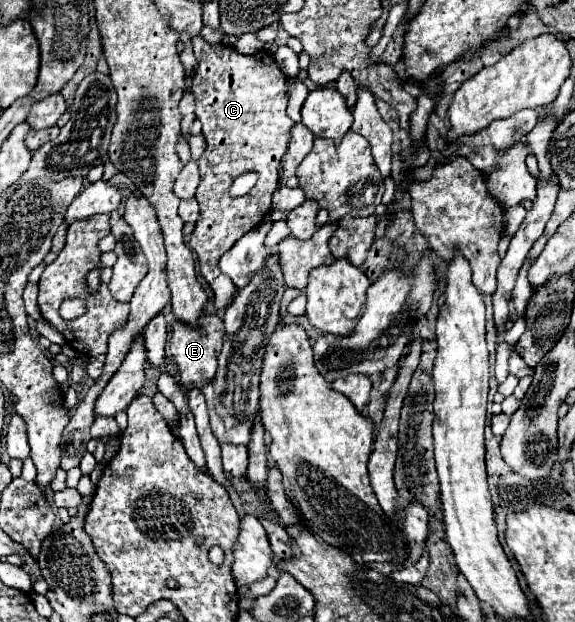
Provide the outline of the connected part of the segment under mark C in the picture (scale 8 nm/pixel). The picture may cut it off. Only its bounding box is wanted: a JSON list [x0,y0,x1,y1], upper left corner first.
[190,35,292,309]

